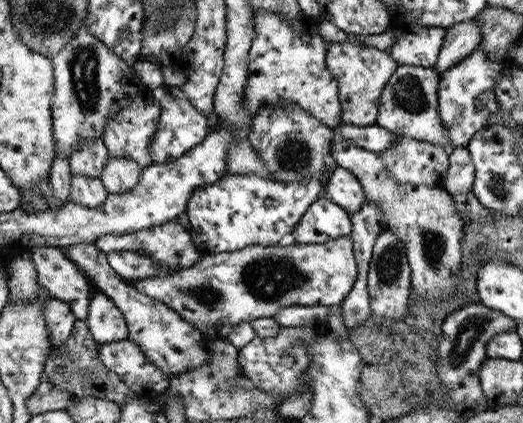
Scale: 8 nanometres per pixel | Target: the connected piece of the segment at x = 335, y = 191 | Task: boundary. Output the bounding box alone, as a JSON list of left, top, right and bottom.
[324,166,367,215]

